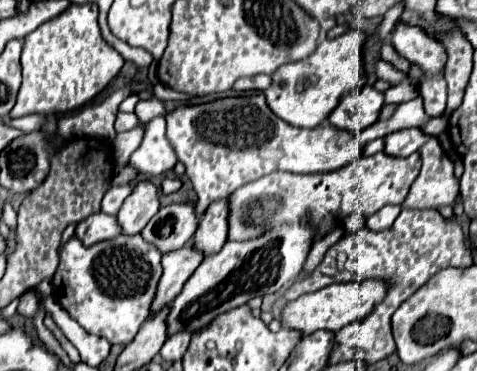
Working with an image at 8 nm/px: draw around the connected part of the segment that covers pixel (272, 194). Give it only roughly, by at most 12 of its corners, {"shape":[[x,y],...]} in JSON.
{"shape":[[420,156],[272,172],[230,196],[228,240],[304,220],[316,240],[402,202]]}

